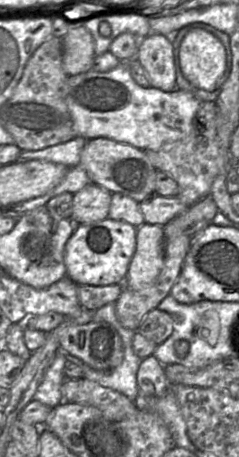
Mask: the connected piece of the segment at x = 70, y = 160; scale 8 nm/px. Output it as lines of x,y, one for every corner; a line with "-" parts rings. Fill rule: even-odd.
75,137
65,143
50,146
42,150
21,151
16,162
43,160
73,168
80,164
81,153
87,141
83,137

